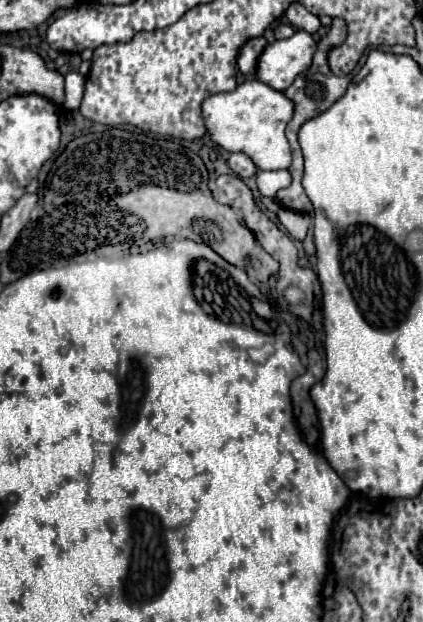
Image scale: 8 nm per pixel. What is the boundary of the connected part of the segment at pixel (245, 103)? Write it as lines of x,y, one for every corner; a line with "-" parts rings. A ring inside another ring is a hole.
249,78
233,92
211,94
201,104
201,116
211,142
227,152
247,154
259,170
285,170
291,164
291,148
285,138
285,126
293,116
293,102
267,84

